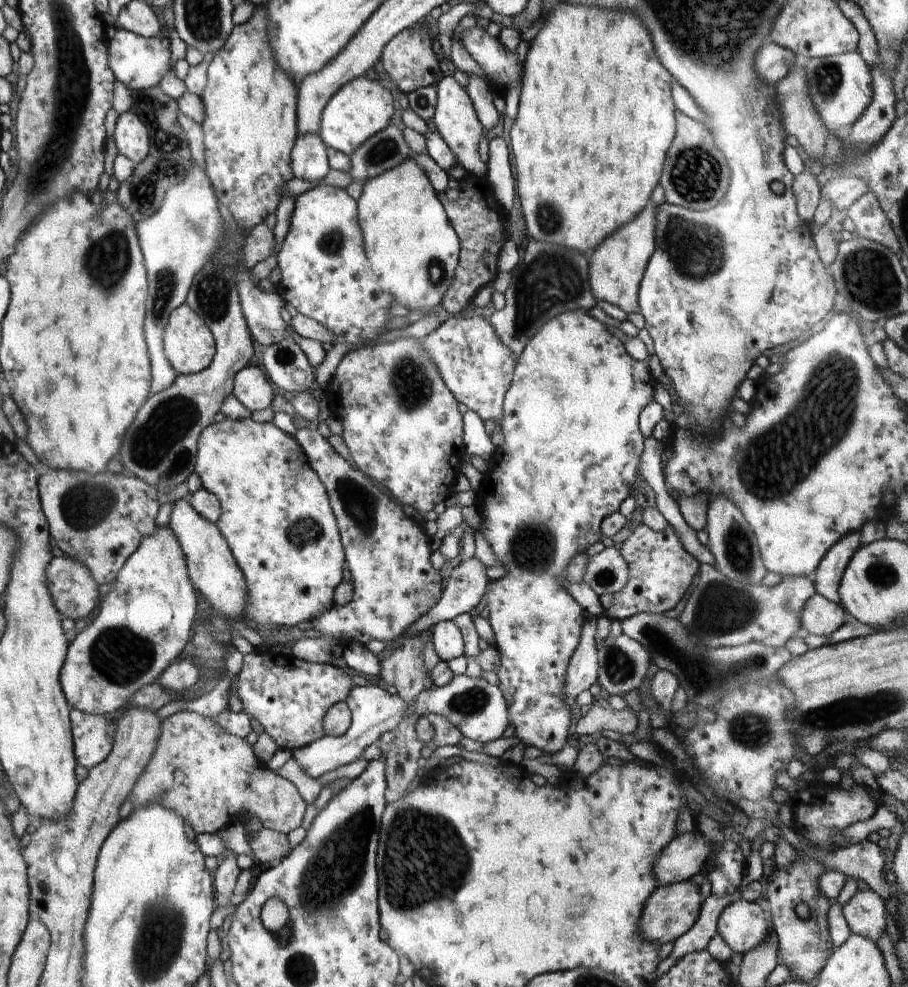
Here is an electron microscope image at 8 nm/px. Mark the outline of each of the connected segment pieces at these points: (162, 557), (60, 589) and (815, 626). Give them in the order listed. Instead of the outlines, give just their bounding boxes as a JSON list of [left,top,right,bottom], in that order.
[[61,525,198,715],[48,555,98,619],[801,593,844,636]]

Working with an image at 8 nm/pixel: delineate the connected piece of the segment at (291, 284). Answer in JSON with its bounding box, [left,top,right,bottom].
[276,184,396,346]

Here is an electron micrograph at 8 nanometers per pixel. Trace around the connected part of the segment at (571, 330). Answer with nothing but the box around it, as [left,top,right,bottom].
[478,310,655,755]

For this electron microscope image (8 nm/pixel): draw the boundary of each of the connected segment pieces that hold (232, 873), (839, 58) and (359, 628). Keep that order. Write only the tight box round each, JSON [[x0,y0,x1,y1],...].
[[214,851,241,907],[804,50,872,139],[291,428,444,663]]

